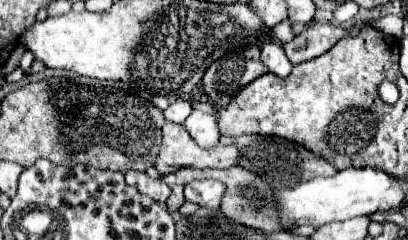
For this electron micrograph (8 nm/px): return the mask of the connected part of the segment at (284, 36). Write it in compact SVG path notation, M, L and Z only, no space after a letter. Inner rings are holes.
M285 19L285 21L281 21L279 25L271 27L271 33L273 33L273 36L282 44L291 41L291 39L295 37L295 33L291 31L291 21L289 21L289 19Z

